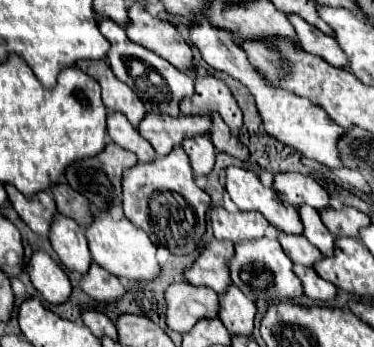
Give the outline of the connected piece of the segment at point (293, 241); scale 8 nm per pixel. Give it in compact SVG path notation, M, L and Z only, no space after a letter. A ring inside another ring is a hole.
M280 233L280 235L278 235L278 241L280 241L282 249L286 251L286 255L288 255L294 263L298 263L298 265L314 267L314 265L322 259L322 253L320 253L306 237L296 237L296 235Z

